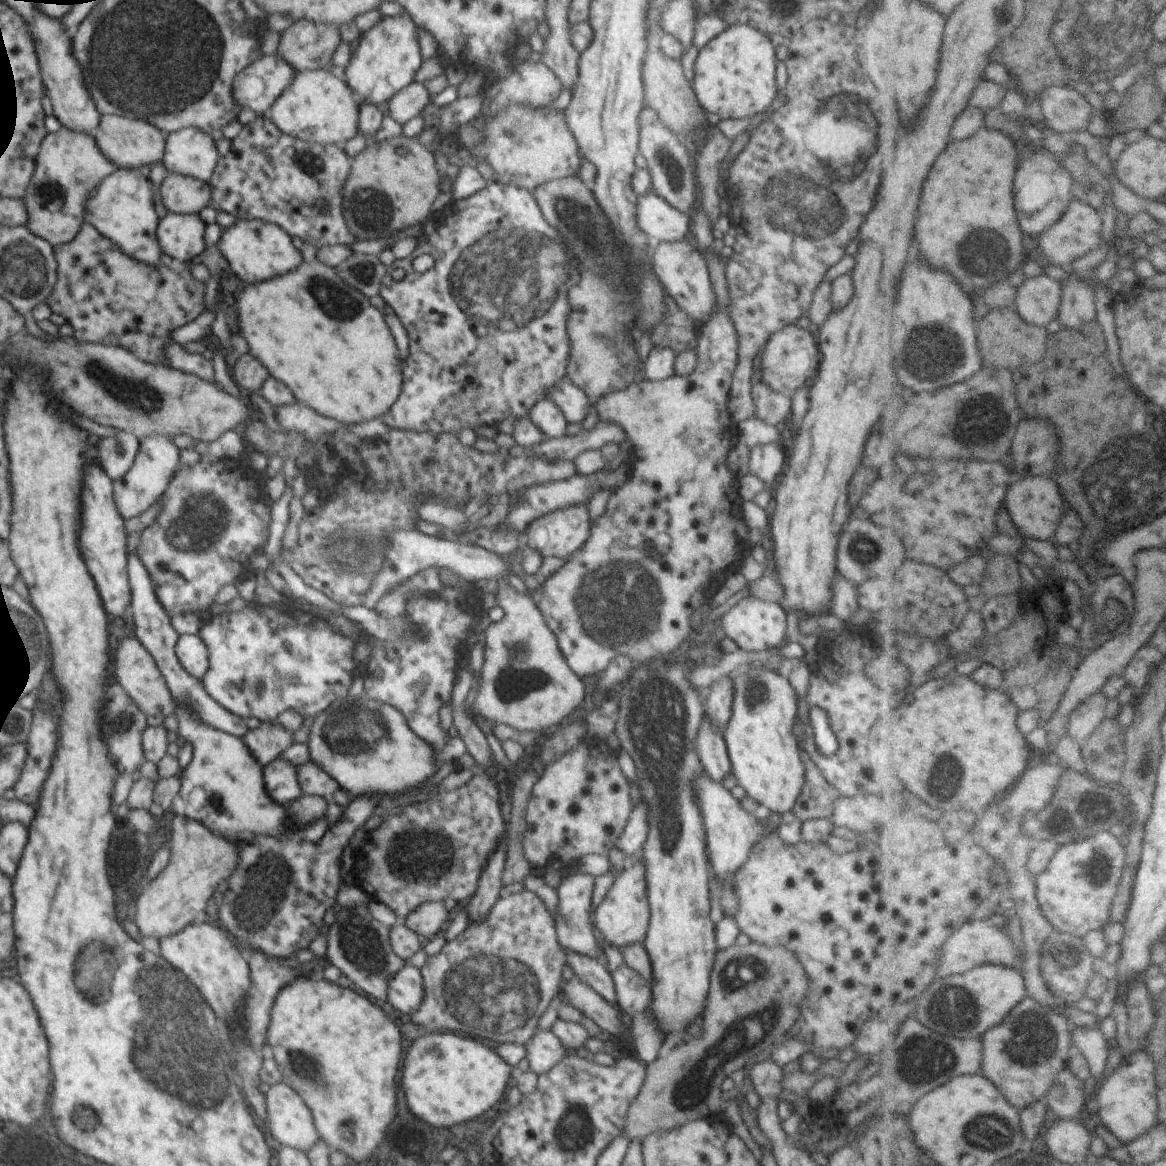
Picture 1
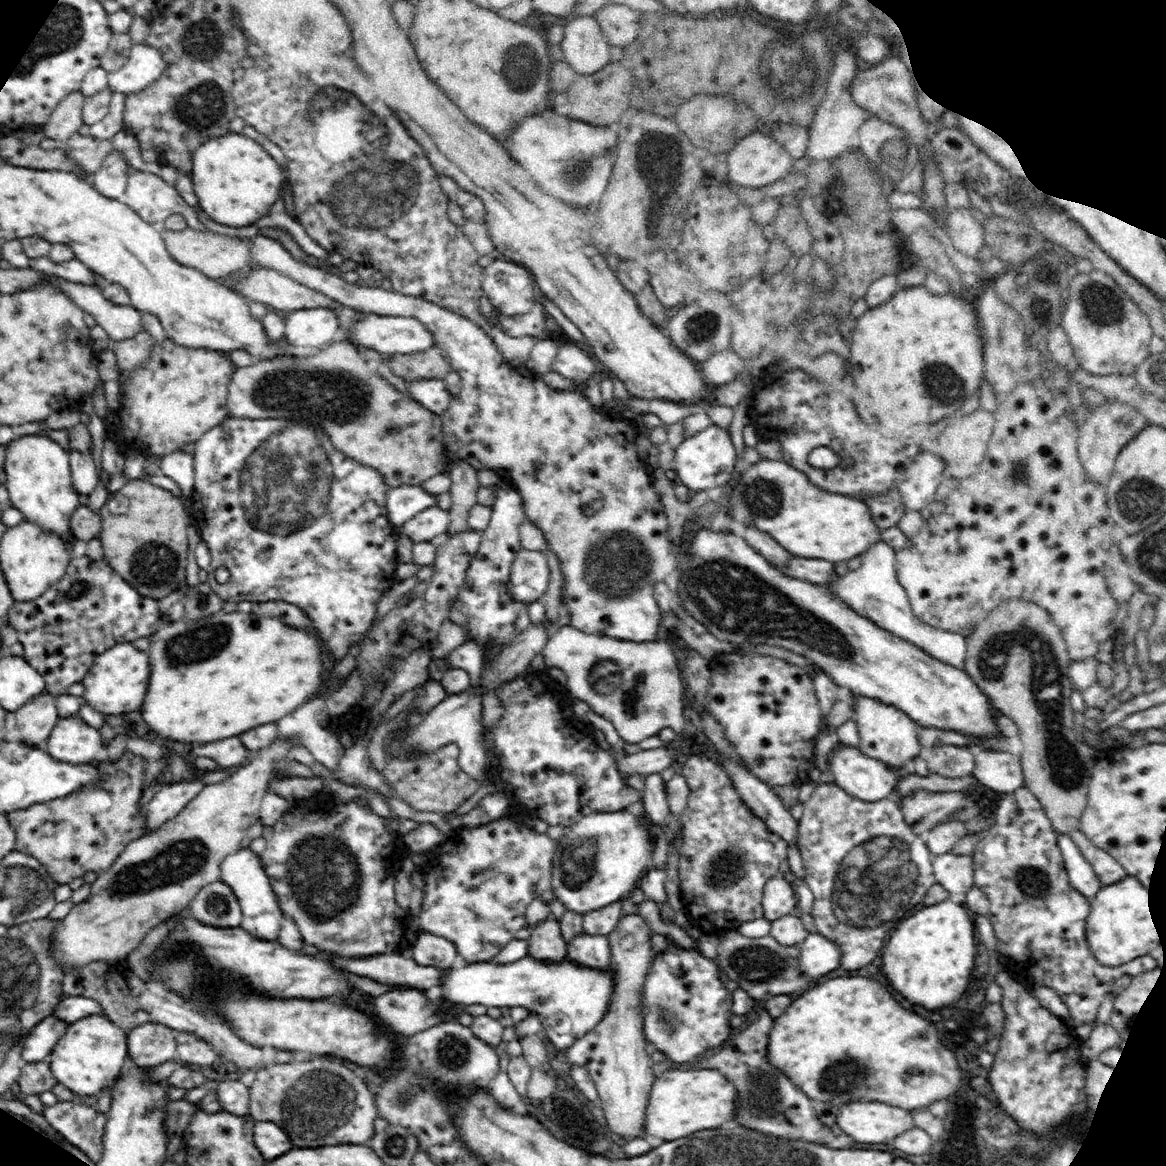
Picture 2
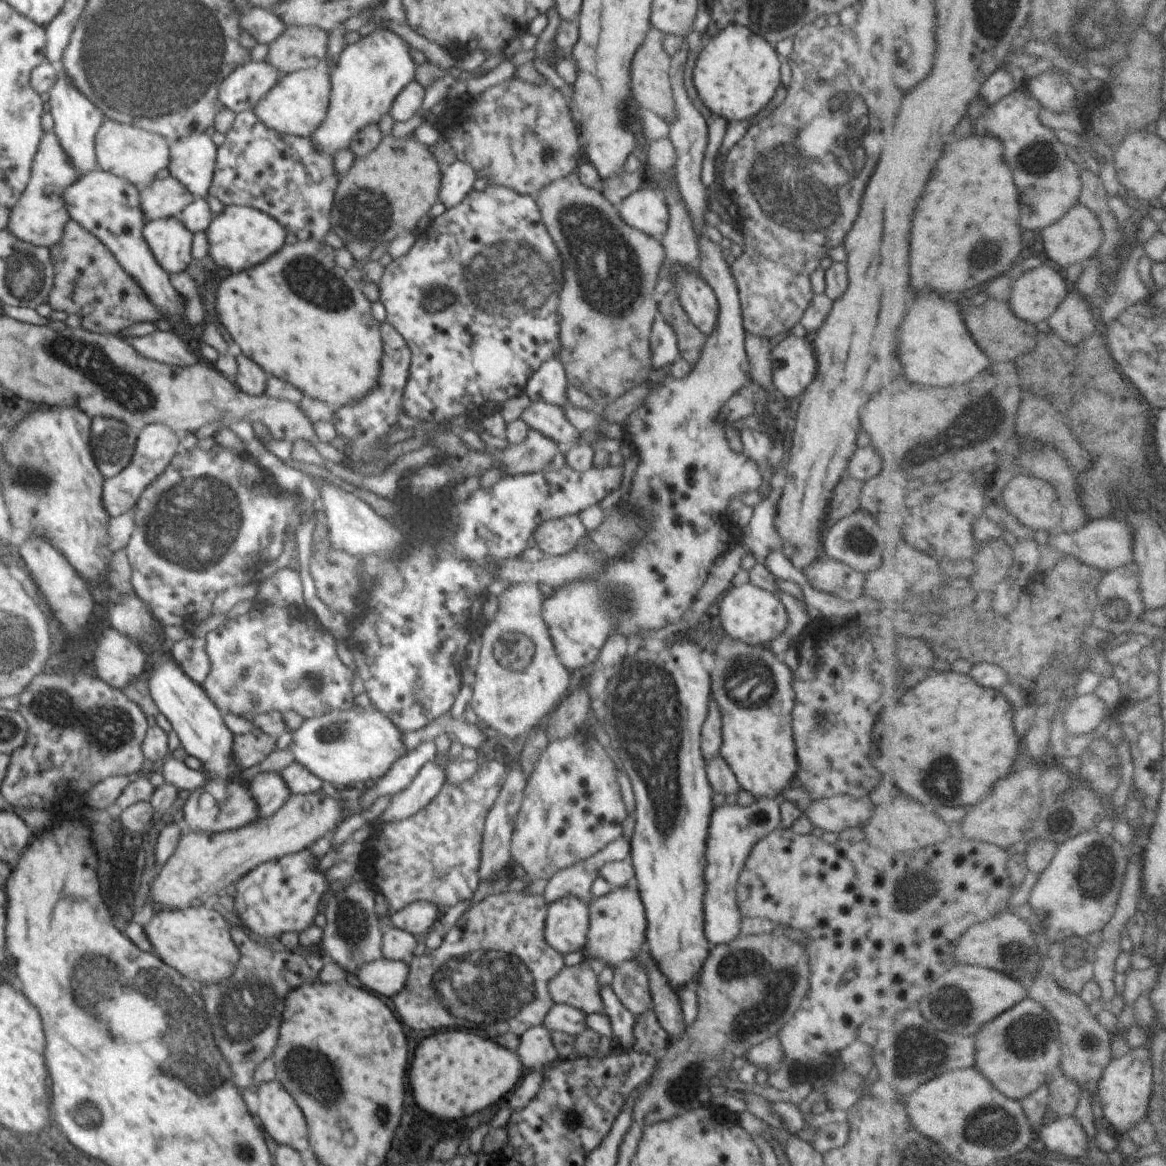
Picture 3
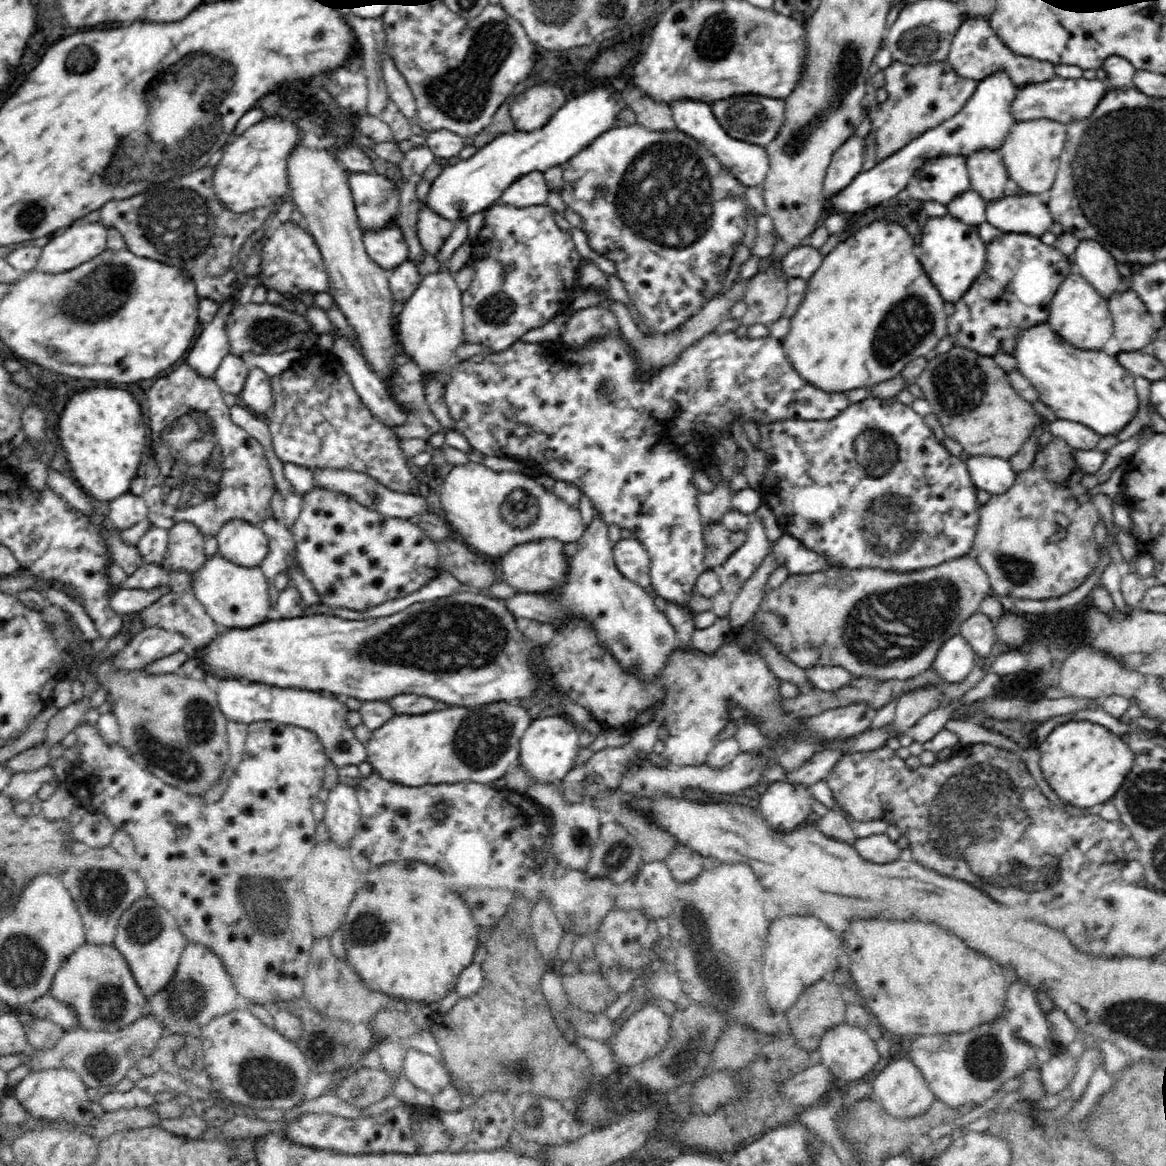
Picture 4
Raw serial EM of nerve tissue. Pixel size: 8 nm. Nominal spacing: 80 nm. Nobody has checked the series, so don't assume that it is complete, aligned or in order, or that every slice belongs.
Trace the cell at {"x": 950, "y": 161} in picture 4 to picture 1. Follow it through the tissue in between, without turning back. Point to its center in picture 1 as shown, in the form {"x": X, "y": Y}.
{"x": 182, "y": 237}

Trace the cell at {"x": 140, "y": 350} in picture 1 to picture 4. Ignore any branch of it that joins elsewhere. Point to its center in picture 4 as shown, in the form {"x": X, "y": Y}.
{"x": 918, "y": 97}

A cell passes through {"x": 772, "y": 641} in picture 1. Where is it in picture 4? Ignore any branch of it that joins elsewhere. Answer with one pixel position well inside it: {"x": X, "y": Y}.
{"x": 548, "y": 749}

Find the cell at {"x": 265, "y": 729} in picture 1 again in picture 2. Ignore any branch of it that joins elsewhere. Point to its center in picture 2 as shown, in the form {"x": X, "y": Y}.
{"x": 546, "y": 942}

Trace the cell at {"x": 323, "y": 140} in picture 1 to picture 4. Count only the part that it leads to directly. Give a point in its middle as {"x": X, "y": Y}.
{"x": 1080, "y": 316}

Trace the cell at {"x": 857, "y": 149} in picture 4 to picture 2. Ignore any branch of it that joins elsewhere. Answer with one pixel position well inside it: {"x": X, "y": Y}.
{"x": 170, "y": 801}

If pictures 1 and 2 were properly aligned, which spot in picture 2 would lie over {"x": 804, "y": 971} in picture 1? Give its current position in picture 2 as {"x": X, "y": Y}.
{"x": 1029, "y": 606}

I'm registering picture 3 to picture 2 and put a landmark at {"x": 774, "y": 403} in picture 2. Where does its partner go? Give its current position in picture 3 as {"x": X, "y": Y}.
{"x": 838, "y": 647}

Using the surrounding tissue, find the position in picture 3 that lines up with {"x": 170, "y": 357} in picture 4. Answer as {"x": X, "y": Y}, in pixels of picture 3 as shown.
{"x": 379, "y": 1007}

